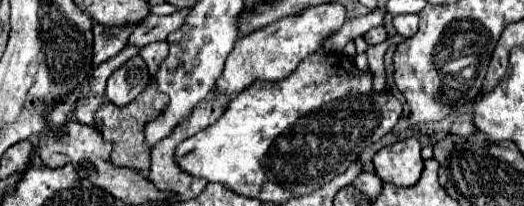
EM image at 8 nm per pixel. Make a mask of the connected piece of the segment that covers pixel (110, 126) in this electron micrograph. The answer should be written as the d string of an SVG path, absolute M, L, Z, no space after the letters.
M150 82L148 88L128 106L118 108L114 104L104 104L102 108L98 108L98 112L94 114L94 126L102 132L102 136L114 144L112 148L112 162L118 166L128 166L128 168L136 168L138 172L142 172L144 176L150 172L150 146L146 144L146 134L144 128L150 120L156 120L168 104L168 96L158 92L156 82Z

